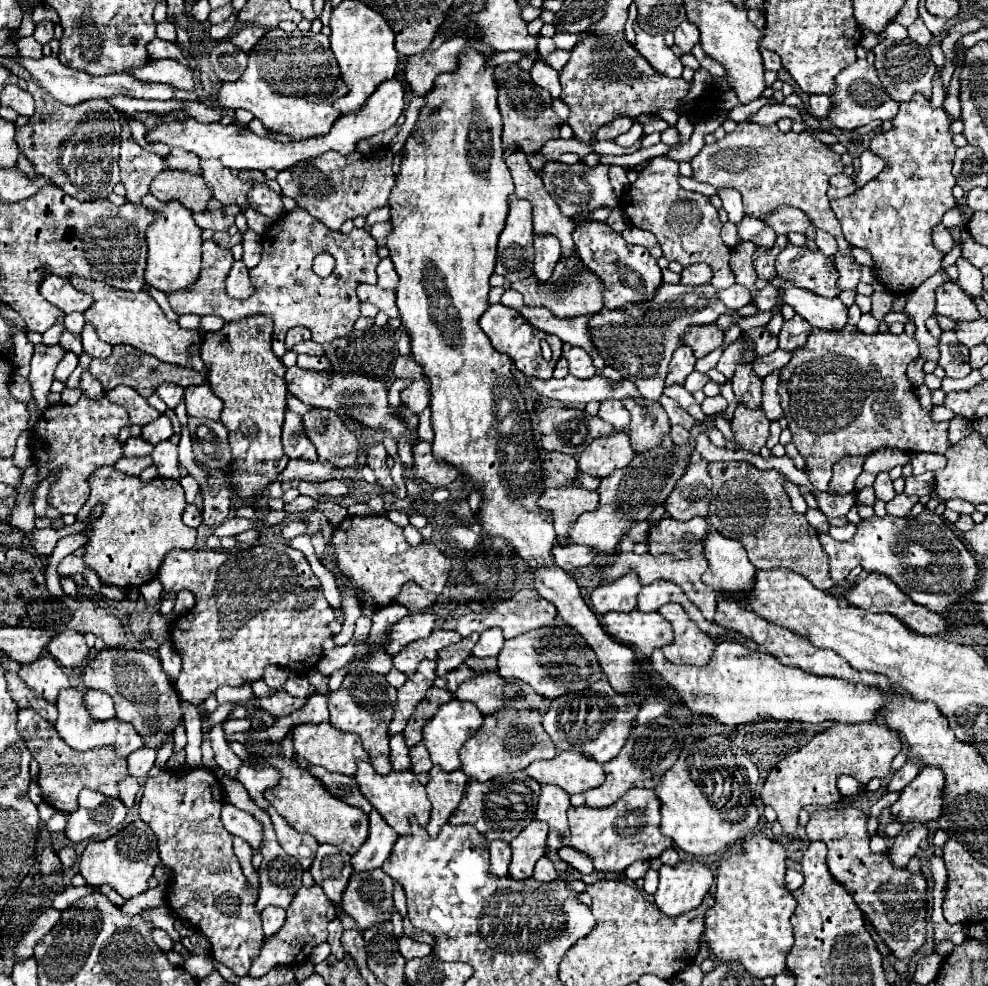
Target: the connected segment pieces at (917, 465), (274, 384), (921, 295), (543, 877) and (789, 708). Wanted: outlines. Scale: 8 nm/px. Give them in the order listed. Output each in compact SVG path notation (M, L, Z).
M914 453L910 463L914 467L914 475L920 475L924 471L944 469L946 467L946 457L938 455L938 453Z
M248 317L228 323L216 333L206 333L200 351L212 393L224 401L220 421L228 429L232 451L232 463L226 471L228 487L232 487L242 501L260 497L288 463L280 443L288 397L284 383L286 367L272 353L270 337L272 319Z
M932 275L924 285L920 285L916 291L910 293L908 301L906 301L906 311L910 315L914 315L914 321L918 325L922 325L932 313L935 312L936 300L935 291L938 285L946 283L948 277L946 275Z
M542 857L542 859L536 863L532 877L538 879L538 881L554 881L554 879L558 879L558 871L556 871L554 863L550 861L550 857Z
M734 641L716 643L712 659L704 667L668 663L668 659L664 659L662 651L656 649L652 653L652 669L662 675L666 685L672 685L680 693L680 701L684 701L692 713L712 715L716 721L720 721L724 725L750 723L760 717L772 717L772 719L782 719L782 721L796 719L796 721L806 721L806 723L822 723L822 721L872 723L872 721L876 721L876 715L884 705L884 693L878 691L876 687L856 685L856 683L848 683L848 681L842 681L836 677L818 677L818 675L806 673L798 667L786 667L772 655L760 653L758 649L752 649L744 643L734 643Z

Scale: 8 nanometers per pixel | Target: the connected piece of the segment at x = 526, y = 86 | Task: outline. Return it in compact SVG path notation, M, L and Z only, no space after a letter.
M516 63L498 65L494 71L496 87L498 87L498 109L502 115L502 145L514 147L520 145L526 155L534 155L548 139L560 137L562 121L552 111L552 97L548 91L538 87L528 71L520 71Z

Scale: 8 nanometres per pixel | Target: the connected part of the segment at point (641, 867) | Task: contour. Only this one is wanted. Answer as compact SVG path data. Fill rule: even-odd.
M636 861L634 865L630 865L626 869L626 877L628 879L640 879L640 877L644 877L646 869L648 869L648 861Z

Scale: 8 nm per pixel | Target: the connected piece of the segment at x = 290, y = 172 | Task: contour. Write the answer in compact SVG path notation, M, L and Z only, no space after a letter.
M388 149L384 151L384 157L366 157L360 153L340 155L336 151L328 151L308 163L298 163L296 167L280 171L276 181L282 187L282 195L292 197L298 207L306 209L326 227L340 229L344 221L356 219L358 215L366 217L370 211L388 205L390 191L396 183L392 167L394 157Z

